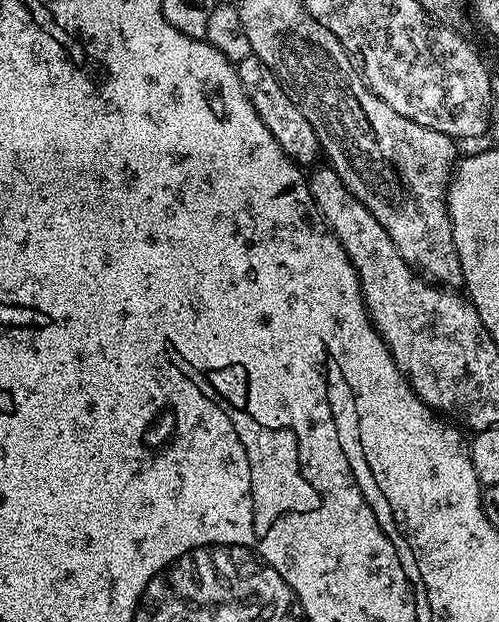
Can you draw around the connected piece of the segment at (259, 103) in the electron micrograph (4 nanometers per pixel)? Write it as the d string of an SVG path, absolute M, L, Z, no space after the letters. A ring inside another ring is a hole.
M253 53L246 56L246 60L238 63L236 71L238 80L242 84L242 92L246 92L246 100L254 104L254 112L258 112L258 120L262 120L266 128L270 128L270 136L278 140L282 152L286 152L286 156L301 168L315 167L322 158L318 136L314 136L314 128L310 128L310 120L302 116L302 112L296 107L296 102L290 100L290 96L274 76L274 72L270 72L270 68L266 68L266 64L262 64L262 60L258 60L258 56Z

